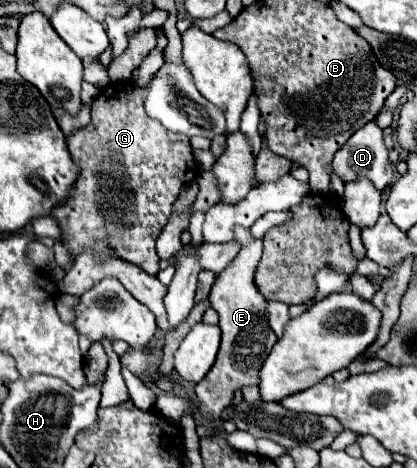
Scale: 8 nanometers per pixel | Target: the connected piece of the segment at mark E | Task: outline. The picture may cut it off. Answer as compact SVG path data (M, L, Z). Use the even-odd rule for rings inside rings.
M236 226L234 240L240 244L240 252L216 276L216 282L210 292L210 304L212 308L216 308L220 316L222 344L212 370L202 378L200 384L196 384L198 412L204 422L220 420L220 412L232 400L236 388L258 382L258 370L278 340L274 330L268 324L268 316L266 316L268 300L260 294L258 286L254 286L256 266L262 256L262 240L252 238L250 228L244 228L244 226Z

